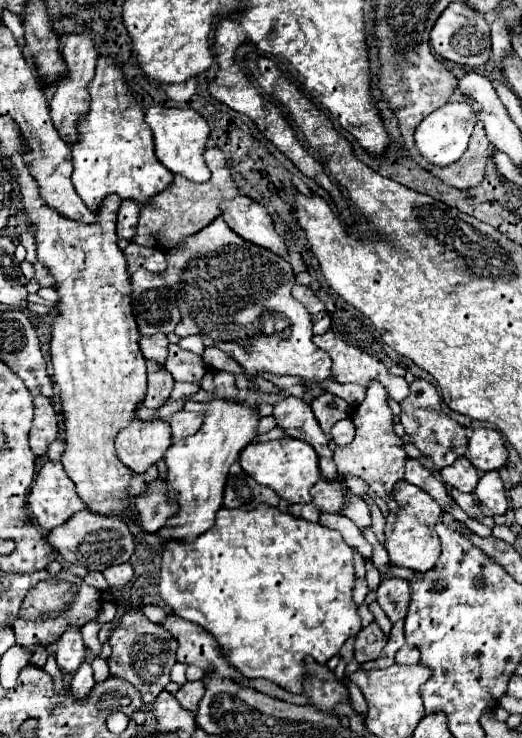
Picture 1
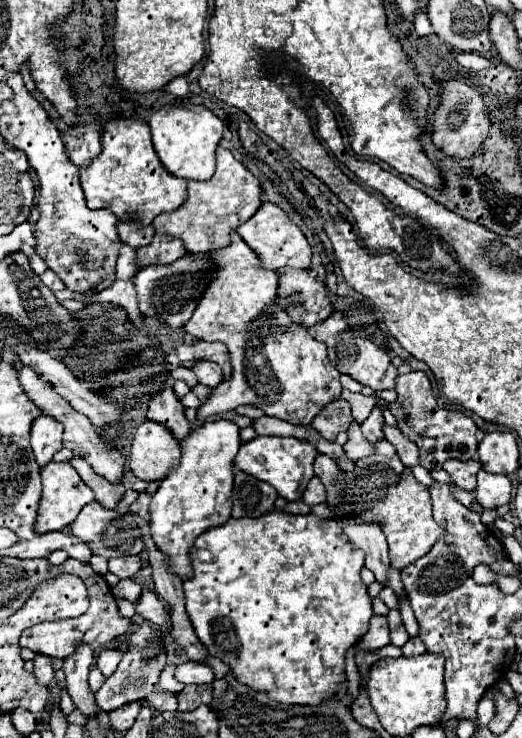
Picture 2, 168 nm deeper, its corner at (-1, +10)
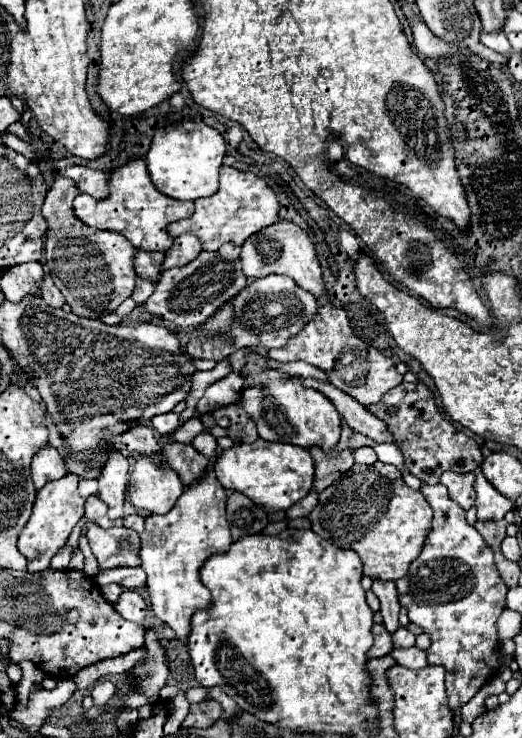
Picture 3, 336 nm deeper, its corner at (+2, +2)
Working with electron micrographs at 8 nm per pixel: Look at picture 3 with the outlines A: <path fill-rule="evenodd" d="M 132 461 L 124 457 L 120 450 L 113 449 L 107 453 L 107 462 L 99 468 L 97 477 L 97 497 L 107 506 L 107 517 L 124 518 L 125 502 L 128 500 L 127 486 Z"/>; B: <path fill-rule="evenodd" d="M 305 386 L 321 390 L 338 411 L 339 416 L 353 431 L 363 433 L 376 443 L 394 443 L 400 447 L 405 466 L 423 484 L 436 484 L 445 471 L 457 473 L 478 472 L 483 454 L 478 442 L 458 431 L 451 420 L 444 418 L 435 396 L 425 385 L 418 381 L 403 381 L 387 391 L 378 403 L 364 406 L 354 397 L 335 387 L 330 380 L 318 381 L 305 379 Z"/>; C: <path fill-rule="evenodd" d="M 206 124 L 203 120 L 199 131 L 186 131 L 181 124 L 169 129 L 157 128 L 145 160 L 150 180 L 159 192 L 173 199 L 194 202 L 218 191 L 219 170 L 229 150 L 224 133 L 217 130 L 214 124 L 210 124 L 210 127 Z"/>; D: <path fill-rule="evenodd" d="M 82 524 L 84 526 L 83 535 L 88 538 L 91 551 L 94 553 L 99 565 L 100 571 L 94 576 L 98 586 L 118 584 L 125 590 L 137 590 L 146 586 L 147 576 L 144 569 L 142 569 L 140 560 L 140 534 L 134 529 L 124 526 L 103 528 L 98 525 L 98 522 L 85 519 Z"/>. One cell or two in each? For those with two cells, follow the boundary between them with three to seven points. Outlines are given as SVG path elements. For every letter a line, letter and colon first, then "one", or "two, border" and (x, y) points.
A: one
B: two, border (367, 406), (385, 424), (396, 443)
C: one
D: two, border (140, 566), (115, 566), (100, 571)

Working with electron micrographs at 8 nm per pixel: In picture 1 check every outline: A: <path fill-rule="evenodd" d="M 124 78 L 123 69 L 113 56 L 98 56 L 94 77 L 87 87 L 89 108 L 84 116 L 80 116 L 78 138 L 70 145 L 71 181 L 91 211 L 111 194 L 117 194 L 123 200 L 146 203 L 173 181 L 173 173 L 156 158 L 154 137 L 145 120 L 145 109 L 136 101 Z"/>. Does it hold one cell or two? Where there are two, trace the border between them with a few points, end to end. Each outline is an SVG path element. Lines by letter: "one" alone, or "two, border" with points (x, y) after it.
A: one

